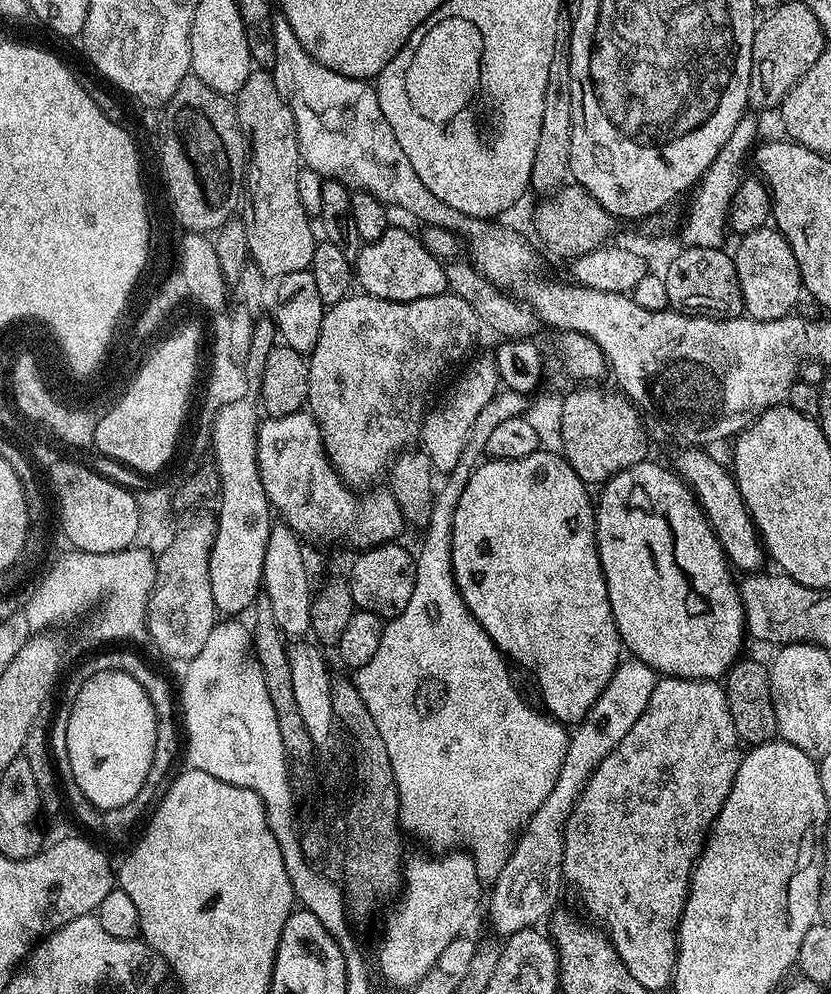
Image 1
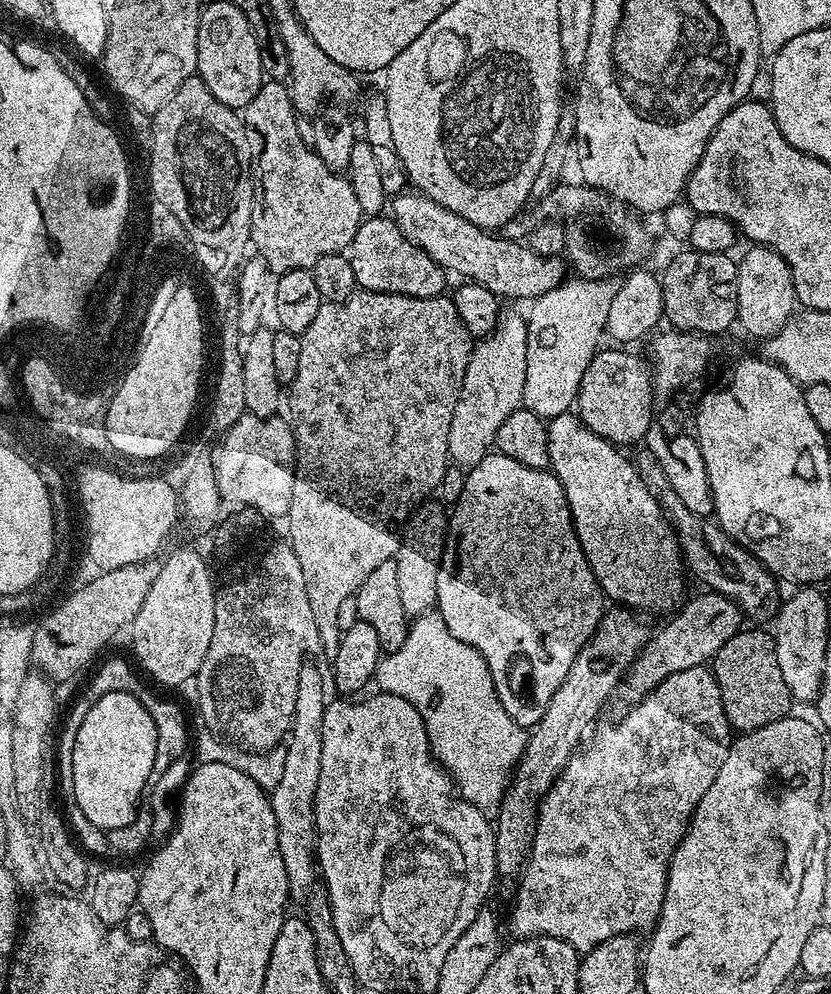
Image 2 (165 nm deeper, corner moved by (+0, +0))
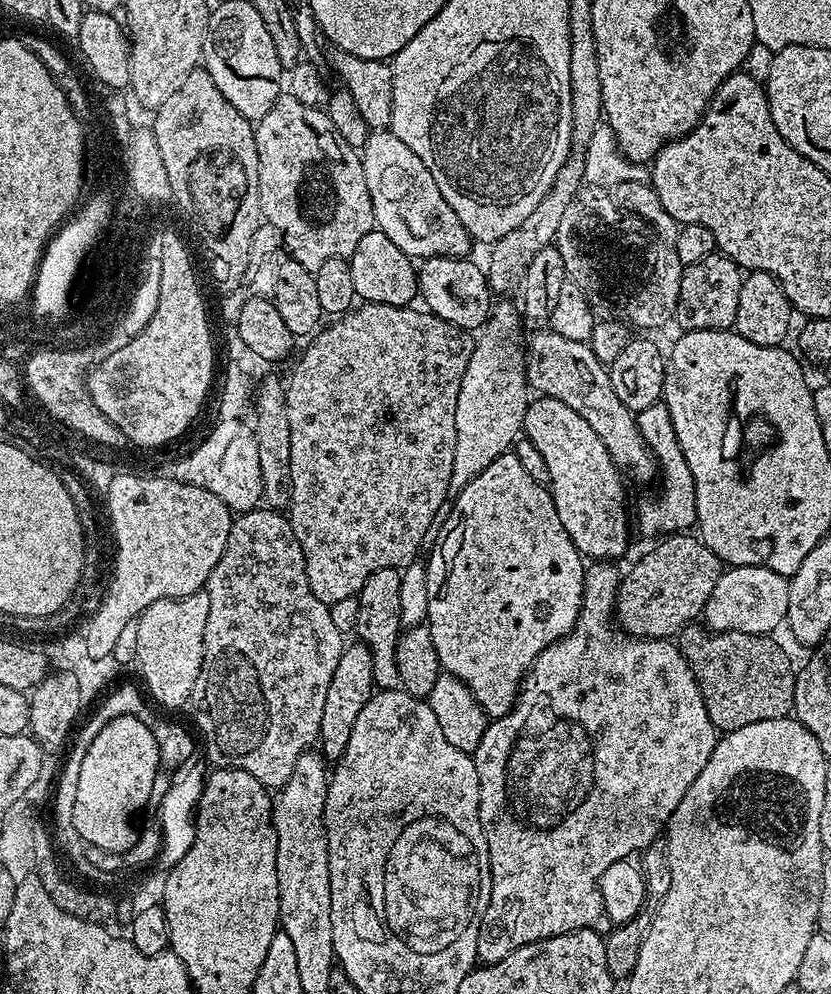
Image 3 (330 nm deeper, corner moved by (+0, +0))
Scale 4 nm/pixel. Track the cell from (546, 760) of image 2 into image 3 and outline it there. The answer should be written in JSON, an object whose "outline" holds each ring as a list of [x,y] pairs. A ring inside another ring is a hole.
{"outline":[[[668,534],[661,544],[656,544],[629,572],[623,573],[620,589],[616,592],[614,620],[627,635],[646,640],[667,640],[675,637],[703,613],[714,586],[722,571],[722,562],[704,545],[704,541],[692,534]]]}

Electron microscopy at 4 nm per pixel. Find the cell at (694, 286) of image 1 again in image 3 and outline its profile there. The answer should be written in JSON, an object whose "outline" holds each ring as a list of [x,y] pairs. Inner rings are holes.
{"outline":[[[713,254],[702,258],[702,262],[686,264],[682,274],[682,286],[678,290],[675,323],[680,323],[684,332],[731,329],[736,322],[738,290],[742,290],[743,281],[740,267],[723,254]]]}

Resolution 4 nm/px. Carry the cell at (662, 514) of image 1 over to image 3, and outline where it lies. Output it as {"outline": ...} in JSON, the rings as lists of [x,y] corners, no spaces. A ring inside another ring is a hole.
{"outline":[[[549,396],[533,399],[525,412],[523,435],[534,446],[538,446],[538,454],[546,458],[546,470],[550,470],[548,484],[552,493],[554,510],[558,510],[558,518],[562,526],[566,526],[566,534],[570,534],[570,542],[580,555],[592,562],[612,562],[628,548],[628,496],[624,493],[625,477],[616,469],[606,446],[602,446],[602,438],[590,430],[590,422],[582,418],[582,414],[574,414],[566,402],[558,402]]]}

